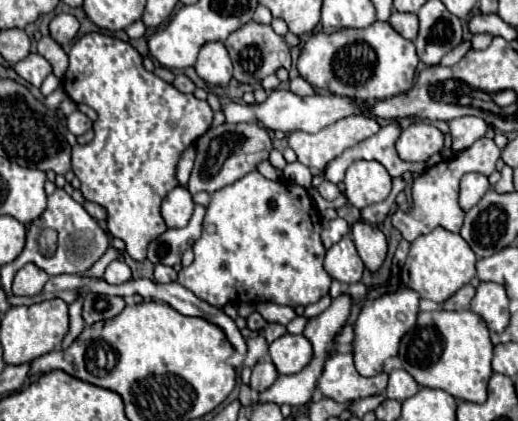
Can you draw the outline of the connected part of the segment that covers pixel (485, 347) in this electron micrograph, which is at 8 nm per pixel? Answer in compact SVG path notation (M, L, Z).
M431 311L419 313L417 325L403 337L399 359L401 367L415 377L421 387L441 389L461 401L483 403L491 371L493 343L487 323L473 311Z

